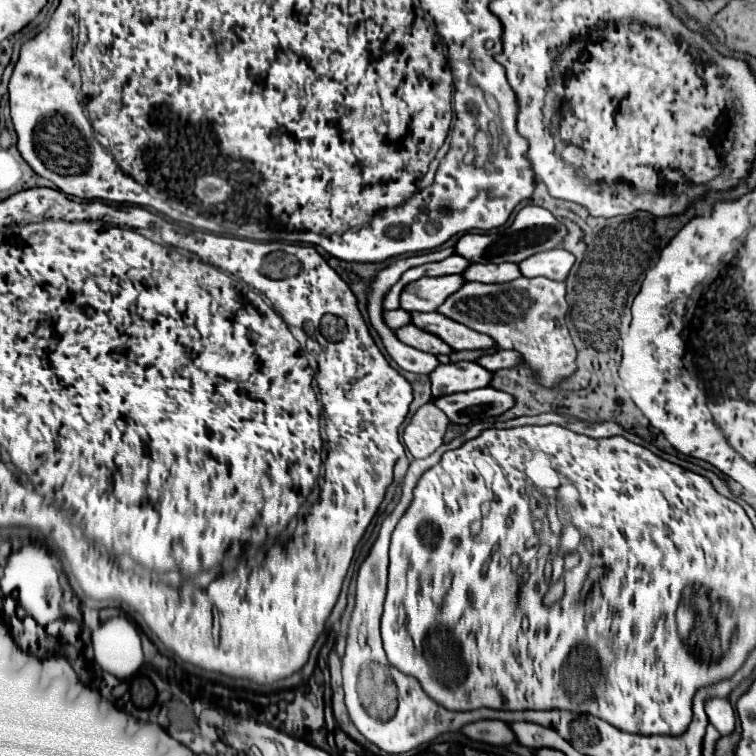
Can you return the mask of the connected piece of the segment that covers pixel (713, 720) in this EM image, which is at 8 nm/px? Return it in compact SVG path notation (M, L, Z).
M706 698L704 702L704 710L706 710L706 716L710 720L710 724L722 734L730 734L734 730L734 724L736 724L736 714L730 706L730 702L726 698Z

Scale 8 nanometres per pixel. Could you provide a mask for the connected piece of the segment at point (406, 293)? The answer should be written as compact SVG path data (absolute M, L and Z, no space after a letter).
M460 274L444 278L420 278L408 284L400 296L400 308L406 312L434 312L450 294L462 286Z

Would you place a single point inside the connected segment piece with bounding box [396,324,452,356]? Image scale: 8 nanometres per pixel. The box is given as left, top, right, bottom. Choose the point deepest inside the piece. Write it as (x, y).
(409, 334)

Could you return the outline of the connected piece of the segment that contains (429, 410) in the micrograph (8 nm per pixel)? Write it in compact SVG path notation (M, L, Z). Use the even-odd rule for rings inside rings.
M432 402L424 404L404 430L404 446L414 458L428 458L442 444L442 436L448 428L448 418L442 410L436 410Z

